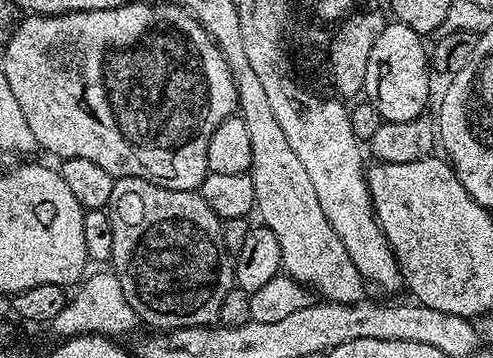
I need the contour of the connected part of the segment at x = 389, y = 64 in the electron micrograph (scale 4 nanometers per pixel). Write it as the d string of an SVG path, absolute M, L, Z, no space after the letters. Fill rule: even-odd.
M394 21L388 22L373 42L362 94L388 123L408 123L428 110L427 98L431 95L433 71L429 66L428 48L423 48L423 43L424 36L409 29L409 25Z

